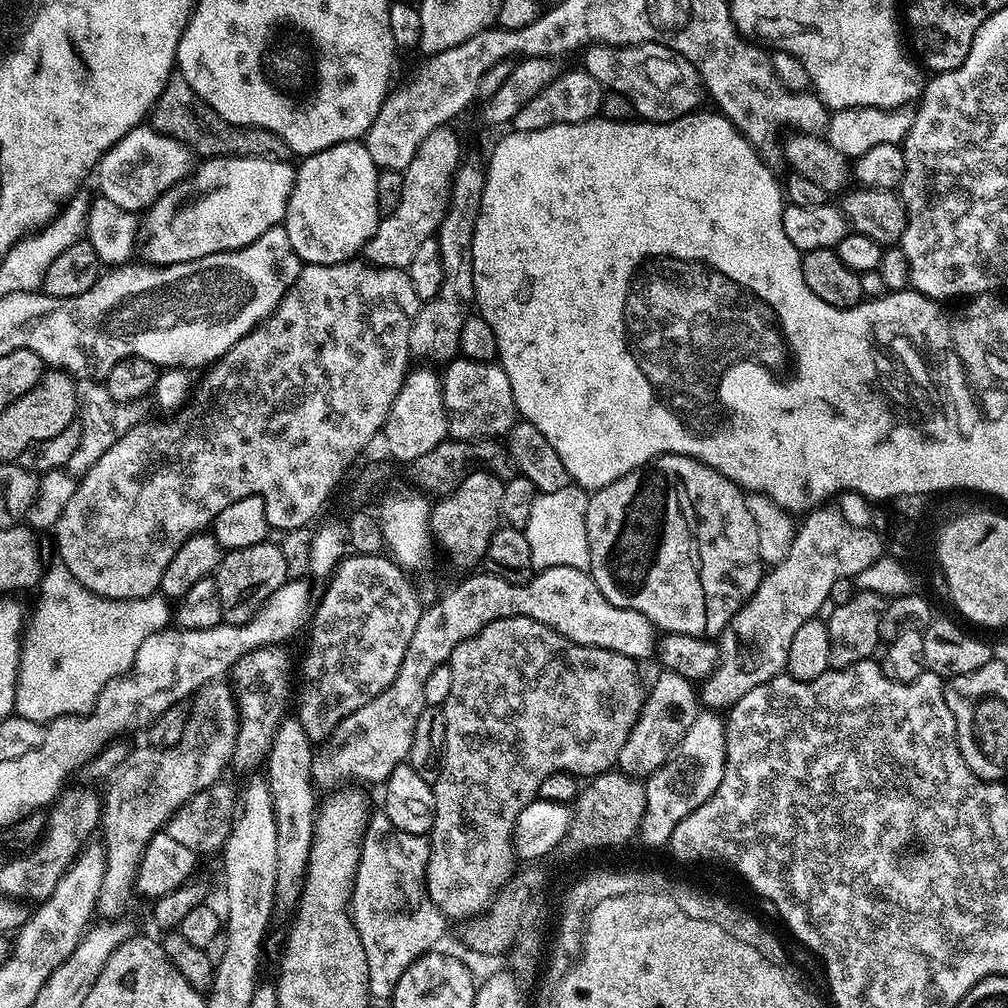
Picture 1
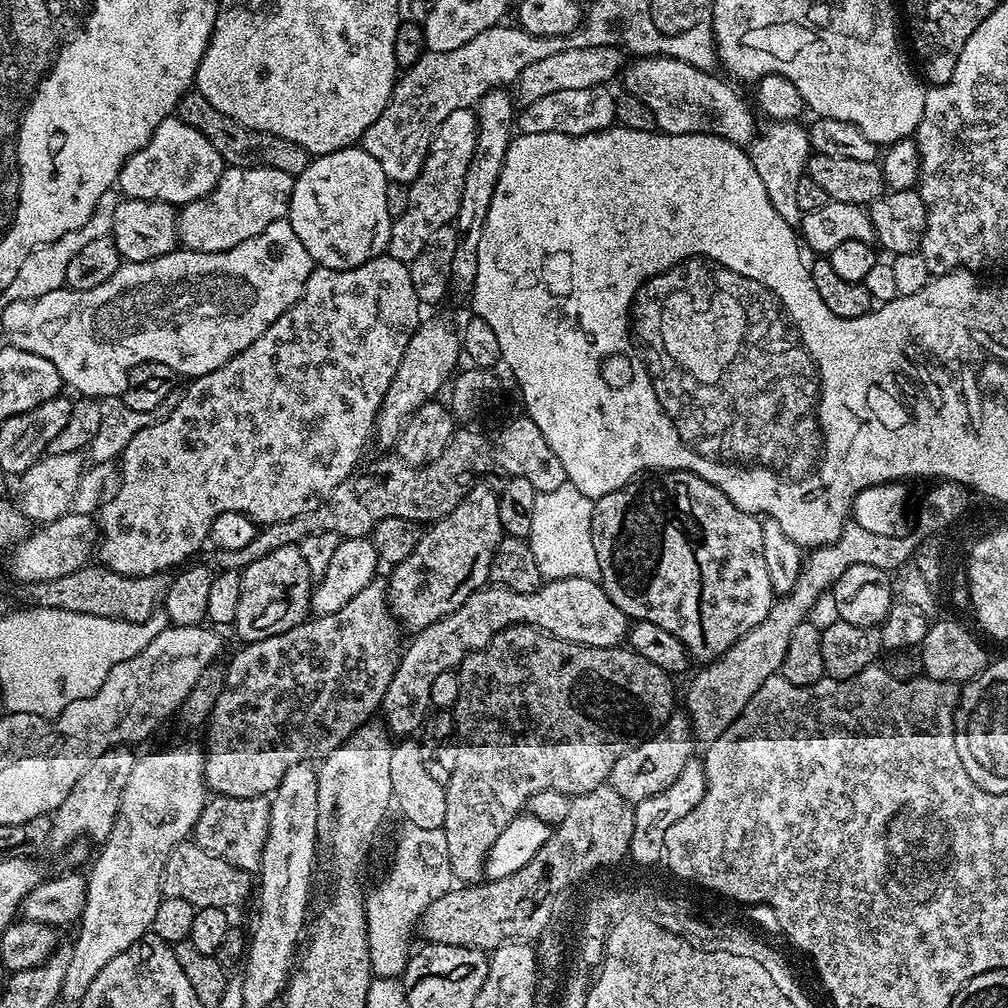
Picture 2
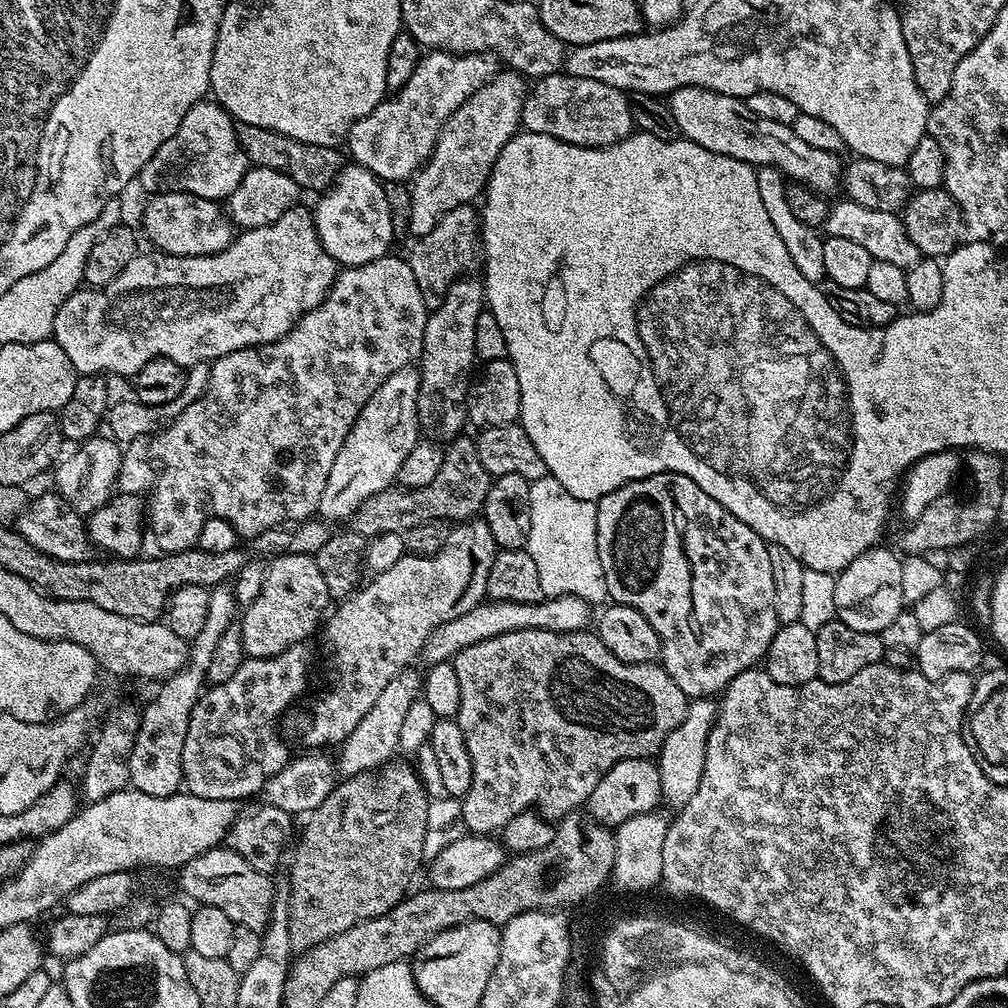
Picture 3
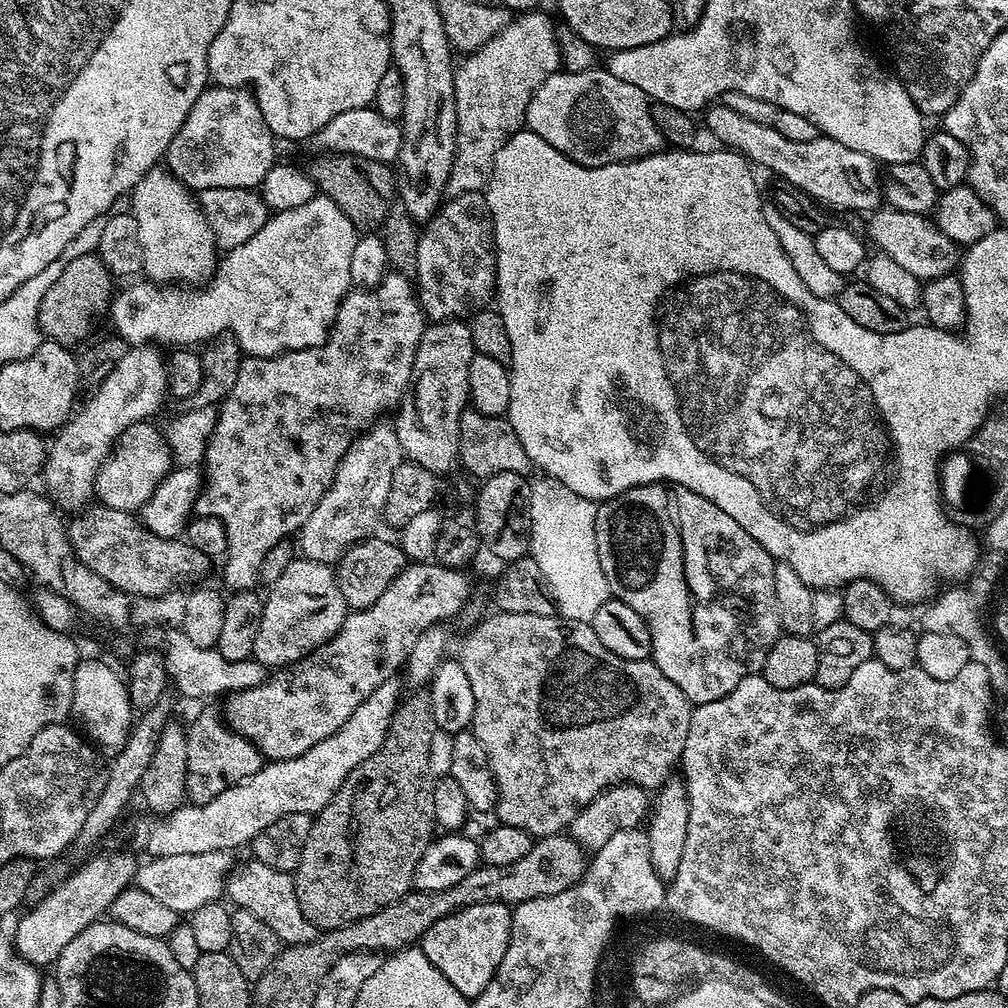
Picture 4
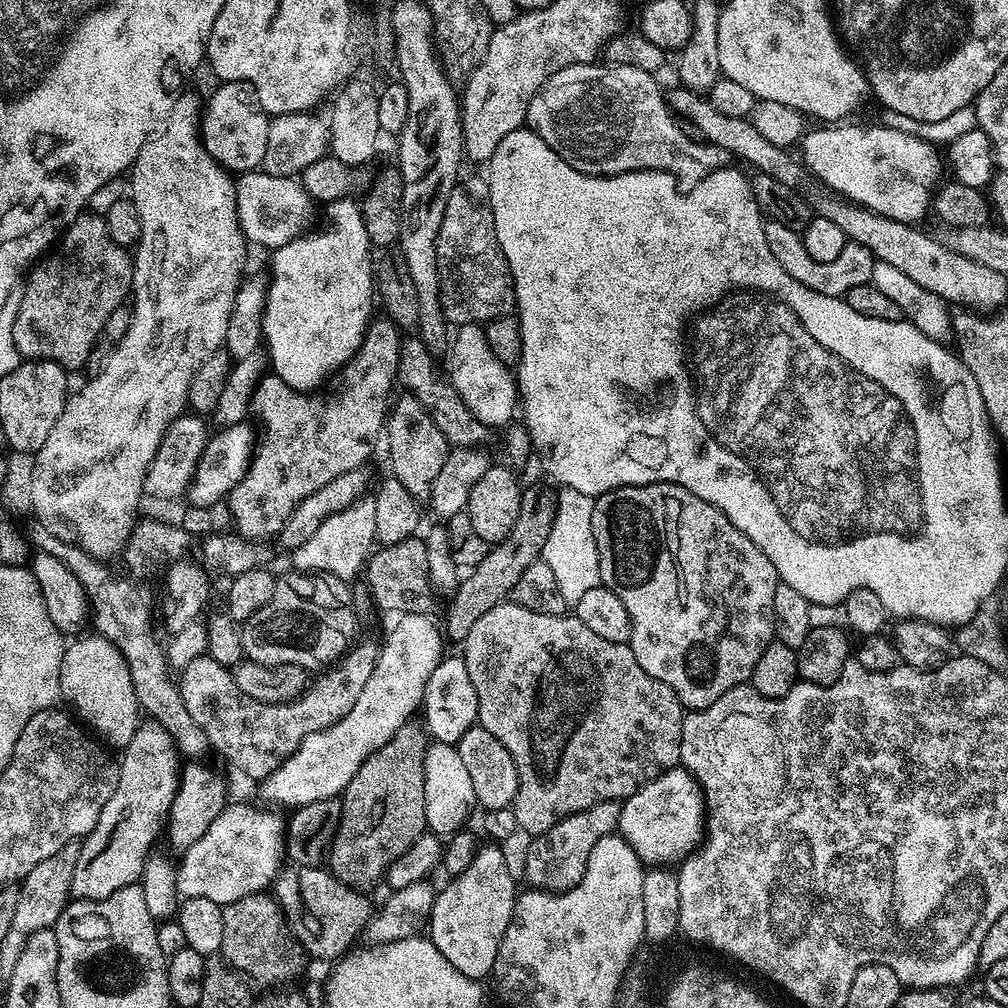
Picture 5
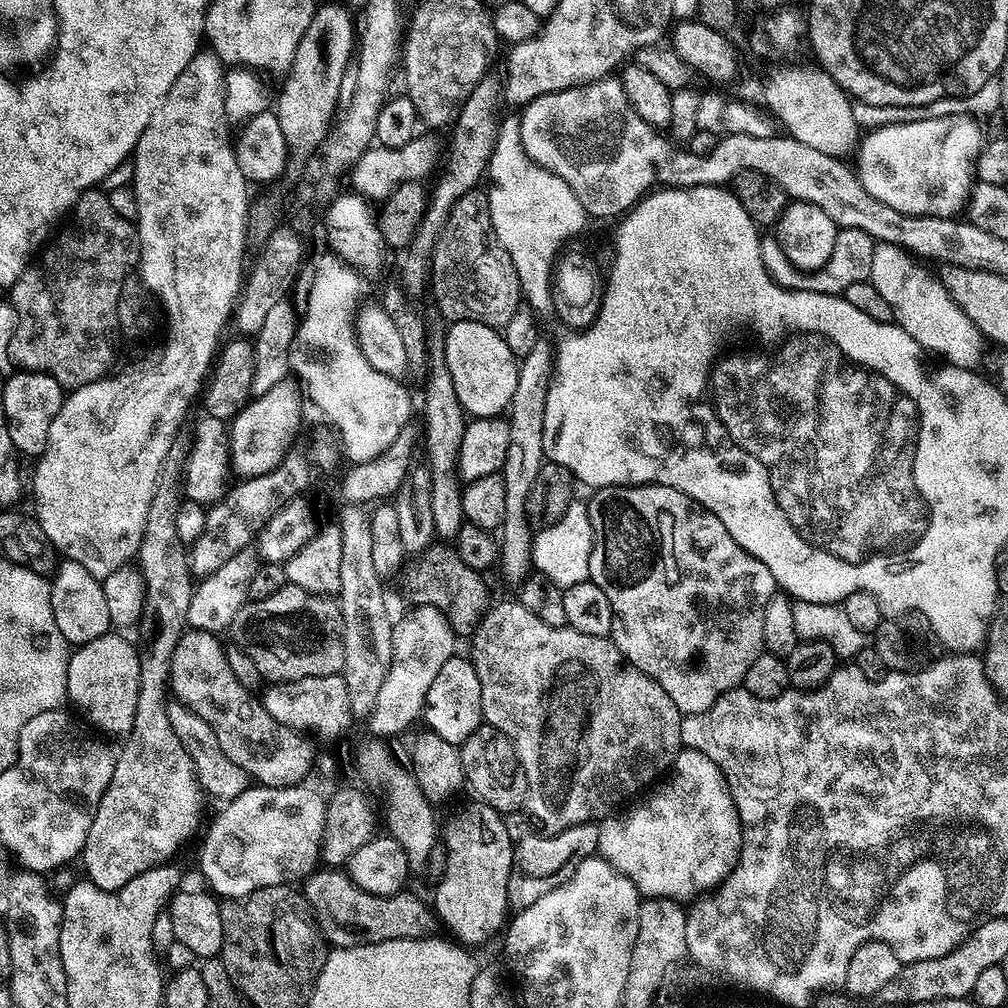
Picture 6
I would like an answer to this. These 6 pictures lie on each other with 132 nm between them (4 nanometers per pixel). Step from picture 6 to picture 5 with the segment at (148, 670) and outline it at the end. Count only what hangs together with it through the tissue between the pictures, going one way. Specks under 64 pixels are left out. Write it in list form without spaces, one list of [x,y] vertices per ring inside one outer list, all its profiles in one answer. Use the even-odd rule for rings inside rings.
[[[145,719],[137,728],[133,740],[122,748],[124,757],[119,757],[120,777],[110,802],[102,806],[102,814],[98,814],[98,822],[94,830],[84,837],[81,848],[81,857],[74,869],[74,878],[71,895],[78,900],[105,900],[118,890],[137,883],[143,874],[148,857],[157,847],[156,839],[161,839],[166,828],[168,811],[174,802],[174,794],[180,785],[180,769],[182,767],[182,753],[177,748],[172,735],[156,720]]]

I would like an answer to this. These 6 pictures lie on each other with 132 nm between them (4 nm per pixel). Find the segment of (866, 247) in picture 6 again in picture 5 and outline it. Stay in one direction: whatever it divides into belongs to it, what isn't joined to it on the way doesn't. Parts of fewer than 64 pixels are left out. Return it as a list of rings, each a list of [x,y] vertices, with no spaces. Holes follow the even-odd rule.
[[[772,222],[767,225],[768,241],[770,242],[770,254],[781,264],[782,270],[794,278],[794,282],[802,282],[810,290],[818,294],[827,296],[847,297],[854,286],[862,286],[871,281],[876,265],[876,257],[866,246],[861,244],[845,243],[842,254],[834,262],[818,262],[815,258],[810,258],[810,253],[804,245],[804,237],[801,233],[796,232],[787,224]]]

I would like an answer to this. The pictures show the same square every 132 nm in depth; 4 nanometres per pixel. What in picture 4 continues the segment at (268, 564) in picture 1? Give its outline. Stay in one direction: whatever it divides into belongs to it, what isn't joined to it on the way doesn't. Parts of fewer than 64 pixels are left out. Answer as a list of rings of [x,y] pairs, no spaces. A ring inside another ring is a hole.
[[[307,558],[293,559],[282,578],[267,589],[252,656],[265,666],[293,664],[327,642],[342,626],[349,611],[336,580],[330,575],[329,565]]]

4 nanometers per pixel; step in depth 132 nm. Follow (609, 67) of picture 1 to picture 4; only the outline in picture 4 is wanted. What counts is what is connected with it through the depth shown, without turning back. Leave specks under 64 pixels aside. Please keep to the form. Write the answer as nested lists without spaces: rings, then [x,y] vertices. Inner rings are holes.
[[[723,102],[713,103],[704,114],[705,126],[712,131],[714,139],[724,143],[721,145],[725,149],[739,152],[753,165],[769,168],[774,175],[784,179],[781,181],[785,185],[802,190],[823,205],[868,214],[881,203],[882,180],[876,177],[878,164],[872,157],[850,150],[850,146],[842,146],[842,142],[829,136],[820,135],[810,142],[790,142],[790,138],[782,138],[782,134],[778,134],[775,126],[750,122],[750,118],[734,114],[734,110],[727,108]]]

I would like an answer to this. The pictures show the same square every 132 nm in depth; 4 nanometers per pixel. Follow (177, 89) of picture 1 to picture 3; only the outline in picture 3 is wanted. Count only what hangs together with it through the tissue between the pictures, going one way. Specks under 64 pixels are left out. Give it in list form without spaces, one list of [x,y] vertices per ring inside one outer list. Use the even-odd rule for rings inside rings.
[[[240,124],[236,129],[236,137],[244,153],[248,155],[249,165],[284,172],[290,178],[294,178],[294,182],[302,190],[308,191],[309,188],[310,191],[316,192],[315,194],[322,194],[327,190],[342,167],[342,159],[340,160],[336,148],[289,140],[286,134],[278,134],[262,126]]]

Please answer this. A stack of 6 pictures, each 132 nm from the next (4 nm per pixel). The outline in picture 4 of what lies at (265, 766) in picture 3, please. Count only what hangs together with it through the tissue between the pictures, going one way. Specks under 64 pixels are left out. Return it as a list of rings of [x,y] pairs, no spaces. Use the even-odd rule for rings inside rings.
[[[203,710],[186,728],[186,796],[194,804],[210,802],[222,790],[248,780],[262,767],[260,751],[245,736],[233,732],[217,713],[216,716]]]

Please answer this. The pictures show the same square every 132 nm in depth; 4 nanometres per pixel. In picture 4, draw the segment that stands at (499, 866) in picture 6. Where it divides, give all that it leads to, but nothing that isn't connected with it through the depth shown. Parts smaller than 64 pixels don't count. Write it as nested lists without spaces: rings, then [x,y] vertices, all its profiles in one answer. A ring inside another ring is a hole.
[[[500,902],[470,904],[434,922],[434,926],[424,932],[418,947],[446,974],[446,982],[450,982],[458,994],[475,998],[490,986],[490,978],[494,978],[502,954],[506,954],[512,933],[512,914],[513,909]]]

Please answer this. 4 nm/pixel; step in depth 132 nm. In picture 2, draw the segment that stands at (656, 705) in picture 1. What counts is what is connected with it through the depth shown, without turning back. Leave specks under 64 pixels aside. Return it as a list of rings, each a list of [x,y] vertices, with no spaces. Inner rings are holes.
[[[687,715],[669,716],[668,721],[651,736],[633,744],[616,759],[606,781],[607,787],[618,790],[618,794],[622,794],[622,798],[629,800],[633,806],[641,804],[646,798],[666,790],[666,786],[682,774],[682,766],[686,766],[688,759],[693,757],[692,744],[692,724]]]

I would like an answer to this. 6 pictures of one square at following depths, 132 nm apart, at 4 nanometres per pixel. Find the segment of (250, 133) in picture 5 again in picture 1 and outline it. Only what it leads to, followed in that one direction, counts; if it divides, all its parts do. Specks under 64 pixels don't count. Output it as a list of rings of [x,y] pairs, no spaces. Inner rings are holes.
[[[150,126],[132,128],[100,159],[99,195],[105,196],[125,212],[143,213],[152,207],[163,192],[170,190],[193,171],[192,160],[193,153],[184,145],[168,136],[158,135]]]

